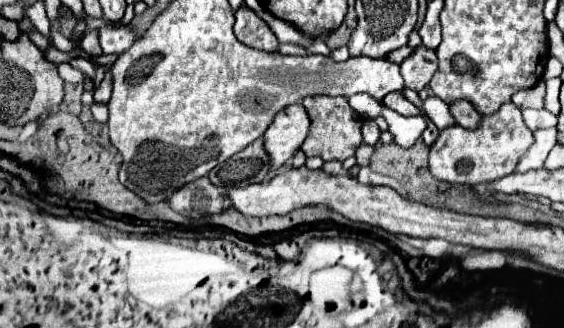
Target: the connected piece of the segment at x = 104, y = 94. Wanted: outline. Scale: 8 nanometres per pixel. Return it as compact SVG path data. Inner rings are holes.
M105 76L103 78L103 82L99 84L99 88L95 90L95 102L99 102L99 104L107 104L109 102L109 98L111 98L111 78L109 76Z

